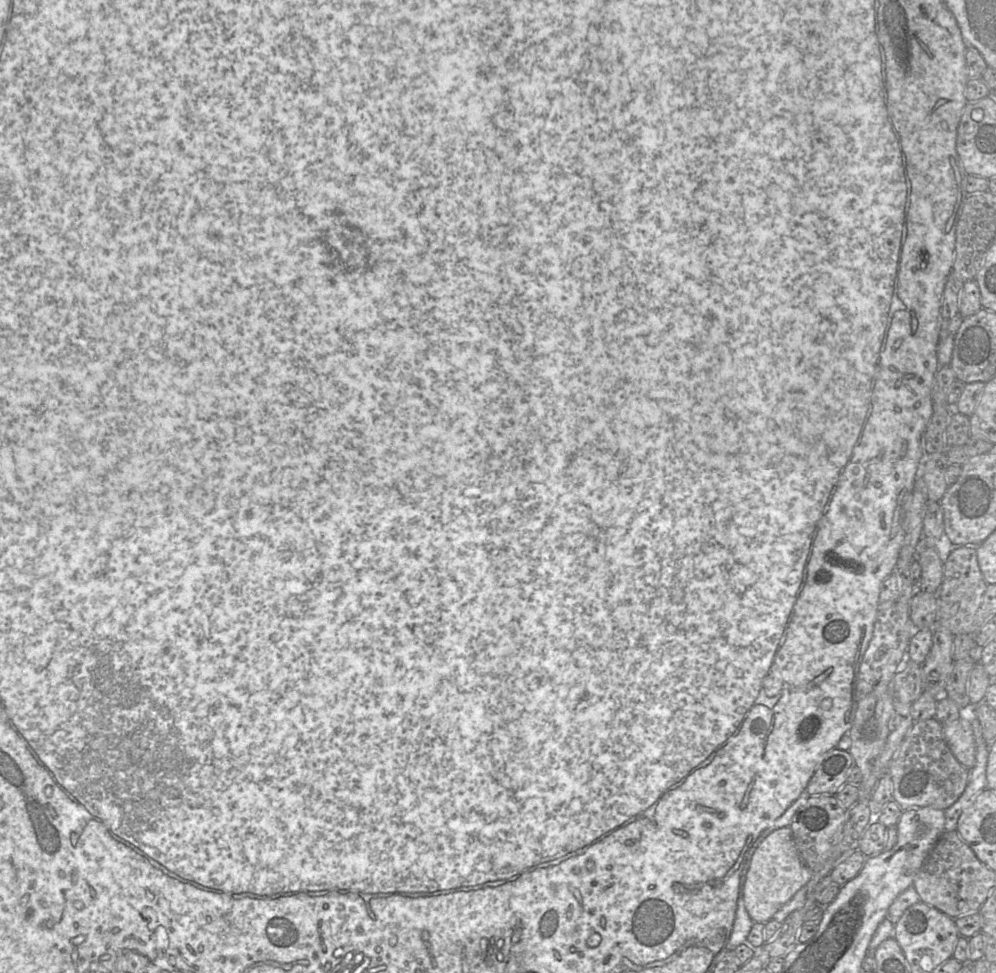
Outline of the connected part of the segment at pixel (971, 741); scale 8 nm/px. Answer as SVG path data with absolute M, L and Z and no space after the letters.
M960 718L951 724L942 725L944 737L956 759L970 770L976 763L976 742L968 719Z

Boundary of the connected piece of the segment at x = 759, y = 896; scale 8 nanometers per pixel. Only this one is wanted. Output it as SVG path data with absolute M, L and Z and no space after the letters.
M789 827L772 831L752 847L743 866L741 889L745 908L754 923L766 923L787 903L797 891L805 887L811 880L813 872L807 868L796 849Z

